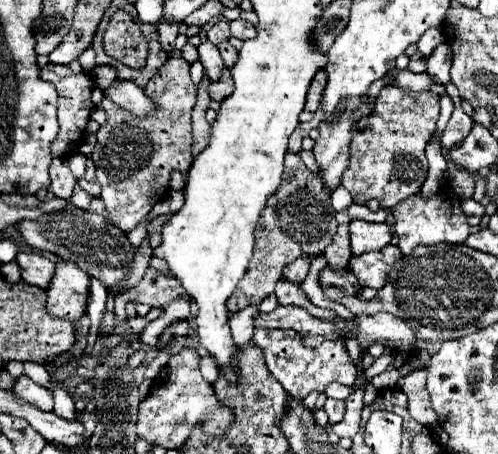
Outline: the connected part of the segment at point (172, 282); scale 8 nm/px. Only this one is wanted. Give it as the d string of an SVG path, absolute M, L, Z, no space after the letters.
M150 268L134 290L128 290L116 298L116 322L122 324L126 320L126 314L124 314L126 302L142 302L148 306L166 308L178 296L184 296L184 288L178 282L178 278Z

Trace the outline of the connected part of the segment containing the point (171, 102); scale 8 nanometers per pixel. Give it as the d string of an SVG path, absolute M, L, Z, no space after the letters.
M168 58L162 70L154 74L152 80L148 82L146 96L156 104L156 112L146 118L132 116L128 110L104 98L102 106L106 108L108 120L96 132L98 142L92 150L92 160L96 164L96 176L98 176L98 182L102 184L100 198L106 204L110 220L116 226L120 226L120 230L124 232L130 232L142 218L146 218L152 206L168 192L172 172L174 170L186 172L192 164L192 108L196 104L196 86L190 80L190 64L184 58Z

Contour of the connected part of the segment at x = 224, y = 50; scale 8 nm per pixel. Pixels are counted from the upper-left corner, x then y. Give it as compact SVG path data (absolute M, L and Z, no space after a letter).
M220 42L220 54L222 54L222 60L226 62L228 68L236 62L236 48L230 42Z

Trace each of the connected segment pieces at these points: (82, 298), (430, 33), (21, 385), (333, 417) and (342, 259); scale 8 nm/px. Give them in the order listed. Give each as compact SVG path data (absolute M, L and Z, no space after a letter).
M68 258L56 260L56 272L48 284L46 310L56 318L68 318L76 322L86 312L90 276L84 274Z
M432 28L432 30L426 30L424 36L420 38L418 50L420 50L420 54L422 54L424 58L428 58L428 56L432 54L432 50L434 50L438 44L442 44L442 42L446 42L446 36L444 36L442 28Z
M20 376L14 384L14 394L18 394L20 398L28 400L30 404L34 404L36 408L44 410L44 412L52 412L54 410L54 400L52 400L52 392L34 384L28 376Z
M328 398L326 404L324 404L324 410L328 412L330 416L330 424L336 424L344 418L344 410L346 410L346 402L344 400L334 400L334 398Z
M340 224L338 232L332 240L332 244L324 250L328 264L336 270L340 266L348 266L352 252L350 252L350 232L348 232L348 224Z

